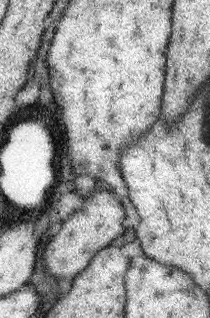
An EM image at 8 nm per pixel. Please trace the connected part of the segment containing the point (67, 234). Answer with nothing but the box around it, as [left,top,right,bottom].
[43,184,126,279]

